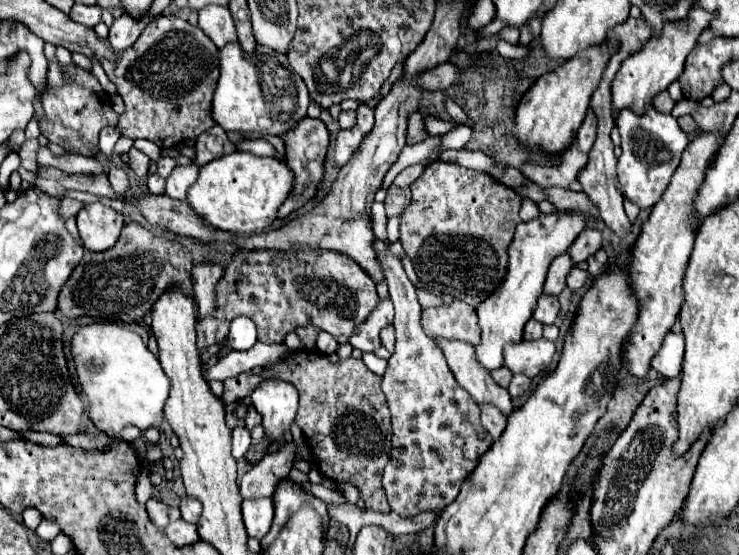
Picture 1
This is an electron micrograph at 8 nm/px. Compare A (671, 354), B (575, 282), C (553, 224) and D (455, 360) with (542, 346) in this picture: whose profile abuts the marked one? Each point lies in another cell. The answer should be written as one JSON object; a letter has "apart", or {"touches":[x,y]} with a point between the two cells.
{"A":"apart","B":"apart","C":{"touches":[503,350]},"D":"apart"}

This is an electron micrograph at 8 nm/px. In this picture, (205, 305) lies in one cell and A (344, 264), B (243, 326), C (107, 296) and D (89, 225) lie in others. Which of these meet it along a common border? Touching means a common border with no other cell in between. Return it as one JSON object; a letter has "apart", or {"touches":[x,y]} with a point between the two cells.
{"A":{"touches":[215,296]},"B":"apart","C":{"touches":[191,282]},"D":"apart"}

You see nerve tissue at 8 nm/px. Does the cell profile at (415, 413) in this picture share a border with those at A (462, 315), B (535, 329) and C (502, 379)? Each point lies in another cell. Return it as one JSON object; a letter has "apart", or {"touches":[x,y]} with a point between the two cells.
{"A":{"touches":[423,329]},"B":"apart","C":"apart"}

